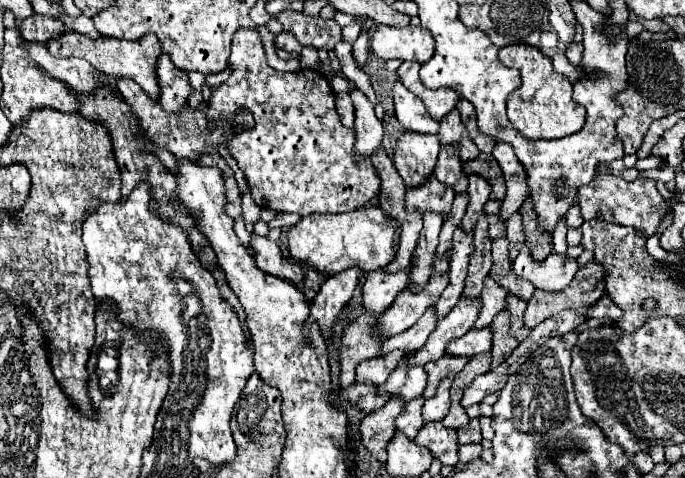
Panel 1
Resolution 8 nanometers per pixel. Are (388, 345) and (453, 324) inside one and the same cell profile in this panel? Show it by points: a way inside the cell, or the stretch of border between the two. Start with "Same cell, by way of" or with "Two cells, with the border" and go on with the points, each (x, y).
Two cells, with the border (414, 353), (424, 348), (425, 342), (428, 340), (428, 337), (432, 334), (432, 331), (437, 327), (437, 320)

